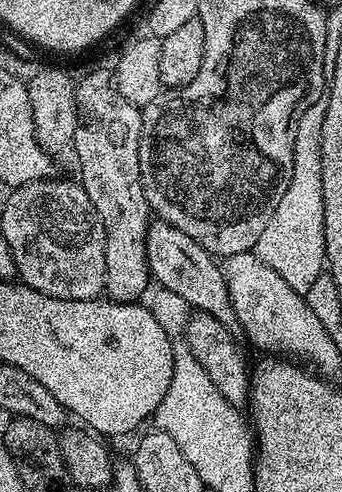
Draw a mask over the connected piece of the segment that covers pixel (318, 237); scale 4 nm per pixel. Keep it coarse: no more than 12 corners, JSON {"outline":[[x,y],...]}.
{"outline":[[292,172],[254,253],[306,292],[326,270],[322,172]]}

